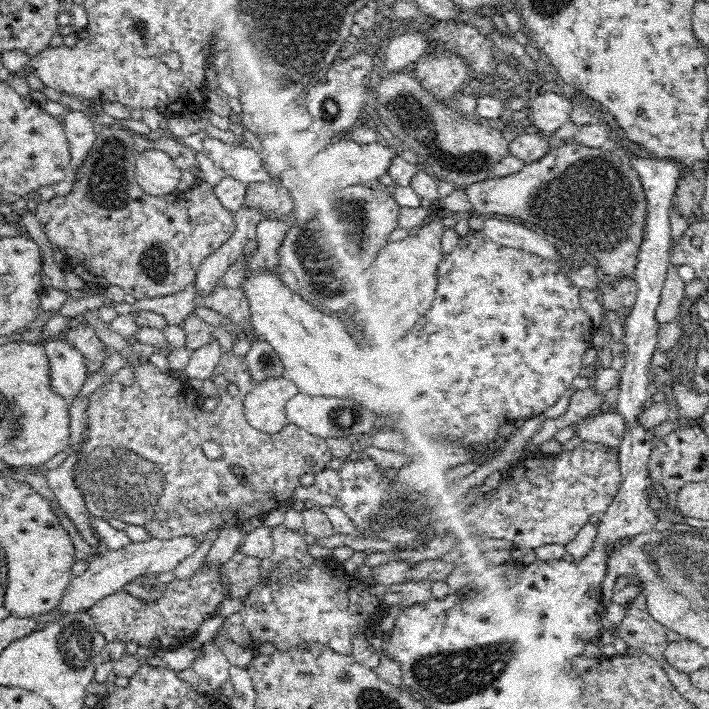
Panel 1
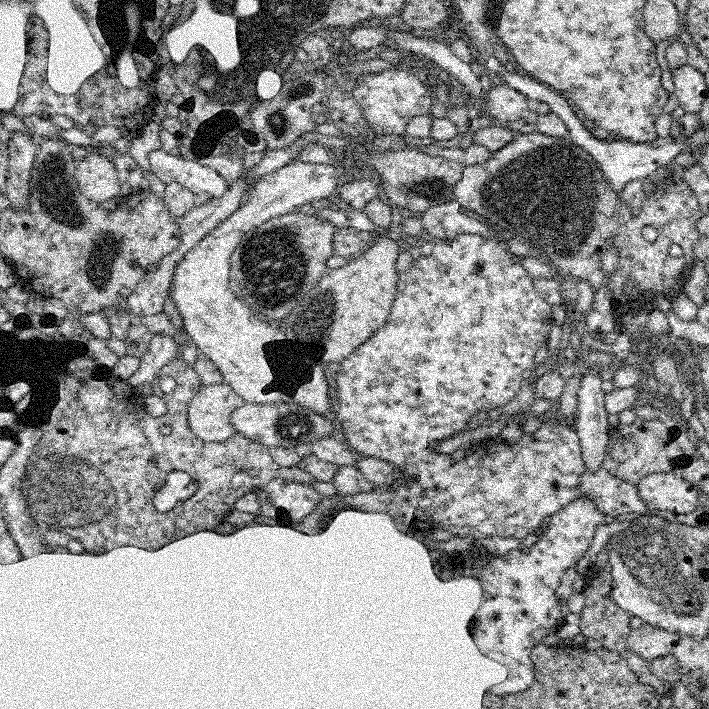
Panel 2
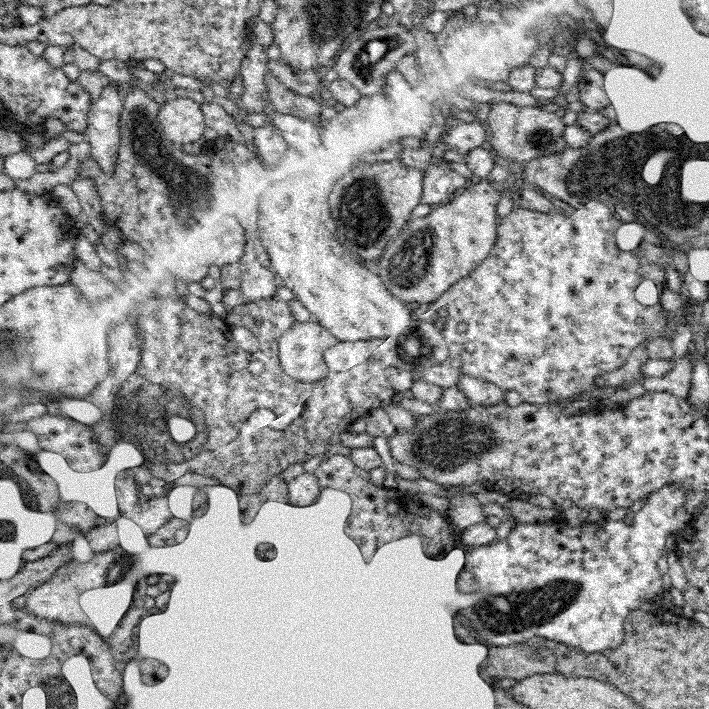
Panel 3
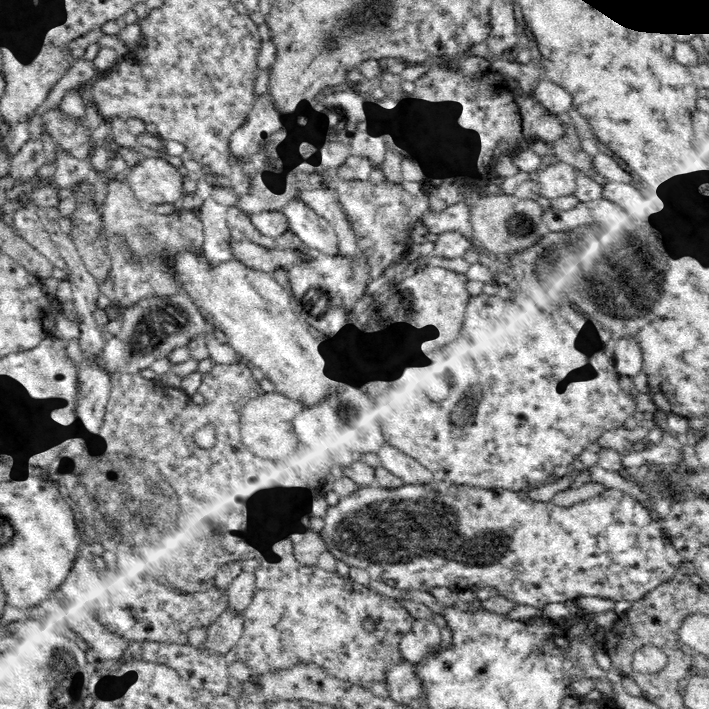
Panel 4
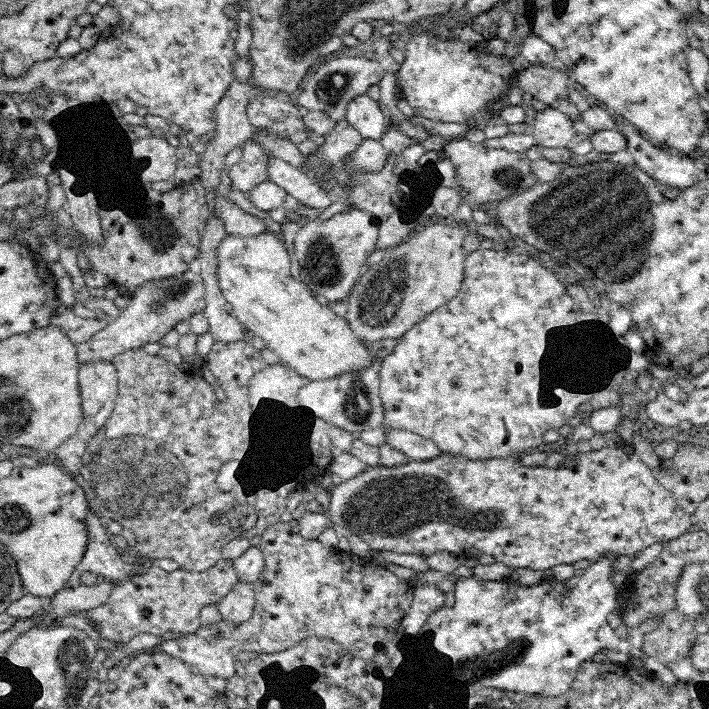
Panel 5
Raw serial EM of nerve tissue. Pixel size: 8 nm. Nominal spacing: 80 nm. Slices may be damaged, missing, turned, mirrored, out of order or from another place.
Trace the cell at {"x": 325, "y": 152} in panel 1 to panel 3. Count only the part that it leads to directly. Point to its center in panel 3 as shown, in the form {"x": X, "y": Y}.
{"x": 350, "y": 302}

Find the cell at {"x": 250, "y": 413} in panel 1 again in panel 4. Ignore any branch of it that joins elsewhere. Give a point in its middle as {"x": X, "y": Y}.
{"x": 267, "y": 424}

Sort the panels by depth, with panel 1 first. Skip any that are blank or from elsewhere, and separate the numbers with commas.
1, 2, 3, 5, 4

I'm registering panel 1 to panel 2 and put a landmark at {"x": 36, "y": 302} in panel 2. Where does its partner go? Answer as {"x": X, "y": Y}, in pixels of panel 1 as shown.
{"x": 96, "y": 293}

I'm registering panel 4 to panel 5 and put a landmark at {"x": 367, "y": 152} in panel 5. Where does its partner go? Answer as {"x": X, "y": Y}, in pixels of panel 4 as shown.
{"x": 371, "y": 188}

